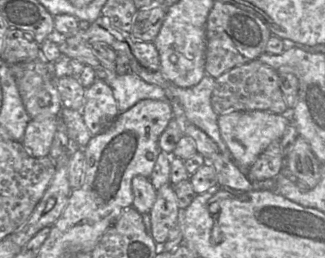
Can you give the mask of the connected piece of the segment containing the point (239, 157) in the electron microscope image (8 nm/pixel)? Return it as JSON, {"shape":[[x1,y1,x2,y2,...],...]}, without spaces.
{"shape":[[260,110,233,111,218,115,220,135,230,151,231,158,241,169,249,169,272,142,280,140,290,122,289,115]]}

